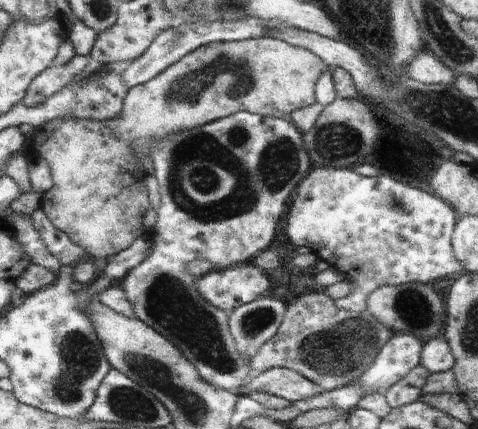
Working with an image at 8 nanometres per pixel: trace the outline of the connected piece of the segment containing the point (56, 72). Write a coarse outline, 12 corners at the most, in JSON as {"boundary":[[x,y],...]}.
{"boundary":[[75,55],[32,80],[22,104],[42,106],[83,74],[88,56]]}

